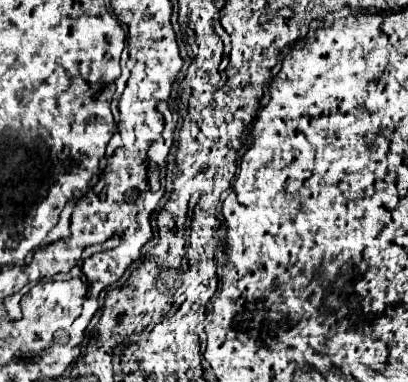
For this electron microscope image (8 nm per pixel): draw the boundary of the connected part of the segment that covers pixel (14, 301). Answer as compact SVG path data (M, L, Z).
M30 282L26 286L24 286L18 293L12 294L12 296L6 296L4 298L4 306L6 306L6 312L8 312L8 316L12 318L12 320L20 320L22 318L22 314L20 314L20 301L26 293L30 291L30 289L36 285L38 282Z

